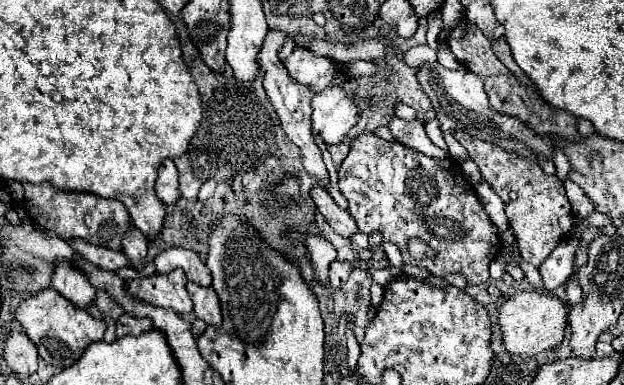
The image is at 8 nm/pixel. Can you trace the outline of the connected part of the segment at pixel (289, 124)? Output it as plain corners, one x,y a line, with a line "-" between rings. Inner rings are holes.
268,31
266,41
264,41
264,49
262,55
258,55
258,61
262,61
262,71
264,71
264,89
266,95
270,99
270,103
276,109
276,115
280,119
280,125
284,129
284,133
290,137
292,143
296,143
302,149
302,161
308,173
314,173
314,177
322,177
322,181
326,181
328,185
328,171
324,167
322,161
322,151
320,147
314,143
312,135
310,135
310,99
312,99
312,89
300,83
294,83
294,79
290,79
290,75
286,73
284,65
278,59
278,51
284,43
284,39
288,39
290,35
280,33
280,31

